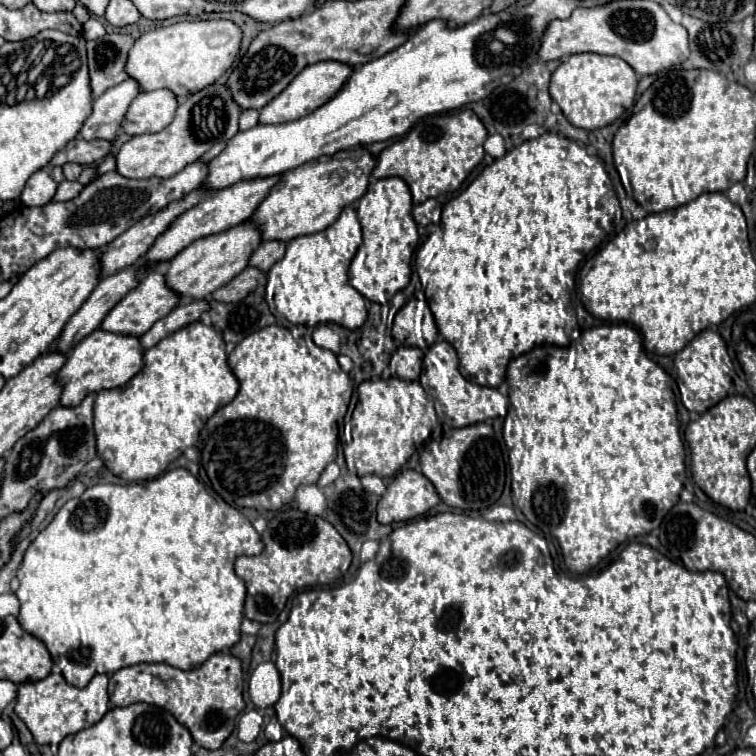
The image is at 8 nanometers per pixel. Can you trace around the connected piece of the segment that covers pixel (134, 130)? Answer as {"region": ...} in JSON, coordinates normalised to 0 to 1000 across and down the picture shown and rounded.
{"region":[[[226,119],[187,122],[171,140],[163,161],[163,175],[168,175],[171,180],[184,180],[216,172],[226,164],[234,138],[237,135],[231,124],[226,124]]]}

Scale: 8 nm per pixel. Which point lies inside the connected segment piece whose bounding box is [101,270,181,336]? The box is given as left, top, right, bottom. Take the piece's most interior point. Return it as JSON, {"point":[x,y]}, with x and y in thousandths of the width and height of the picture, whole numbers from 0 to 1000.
{"point":[201,397]}

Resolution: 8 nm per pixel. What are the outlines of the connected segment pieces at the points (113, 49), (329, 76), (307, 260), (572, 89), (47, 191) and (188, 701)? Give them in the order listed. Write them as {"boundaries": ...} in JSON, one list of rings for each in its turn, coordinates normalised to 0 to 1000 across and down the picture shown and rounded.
{"boundaries":[[[[139,45],[131,53],[115,56],[118,101],[126,130],[134,127],[142,116],[155,114],[157,108],[171,103],[171,98],[165,95],[165,82],[176,56],[179,50],[165,45]]],[[[430,79],[430,82],[419,82],[419,85],[401,90],[388,103],[388,108],[345,146],[343,161],[345,164],[372,164],[372,161],[396,159],[396,156],[411,151],[414,146],[427,140],[427,135],[435,135],[448,122],[448,114],[454,114],[454,108],[459,108],[459,103],[464,101],[464,93],[467,93],[467,87],[459,87],[459,85],[443,82],[443,79]]],[[[459,272],[433,304],[388,315],[377,339],[354,360],[351,397],[358,413],[368,421],[377,419],[385,429],[419,431],[440,426],[459,437],[478,434],[485,423],[483,394],[462,376],[459,368],[462,349],[475,325],[478,299],[464,272]]],[[[758,71],[742,82],[729,101],[726,124],[742,140],[747,156],[774,172],[811,164],[840,135],[843,101],[837,90],[816,74],[795,71]]],[[[54,222],[46,230],[41,230],[41,235],[36,238],[28,254],[28,267],[33,272],[60,272],[67,267],[73,251],[75,251],[73,238],[65,233],[62,225]]],[[[300,860],[287,862],[271,873],[261,886],[237,886],[224,878],[179,878],[155,886],[144,897],[147,934],[171,934],[179,929],[202,931],[226,942],[242,958],[261,987],[287,992],[308,968],[321,929],[321,886],[319,876]]]]}

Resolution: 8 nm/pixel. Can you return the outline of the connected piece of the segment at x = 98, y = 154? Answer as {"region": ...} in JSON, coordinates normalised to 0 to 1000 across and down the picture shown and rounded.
{"region":[[[99,183],[67,209],[65,222],[83,220],[89,214],[102,214],[107,220],[118,220],[118,217],[126,217],[126,214],[136,212],[144,201],[147,201],[147,188],[142,188],[142,185],[120,185],[120,188],[115,188],[115,185]]]}

